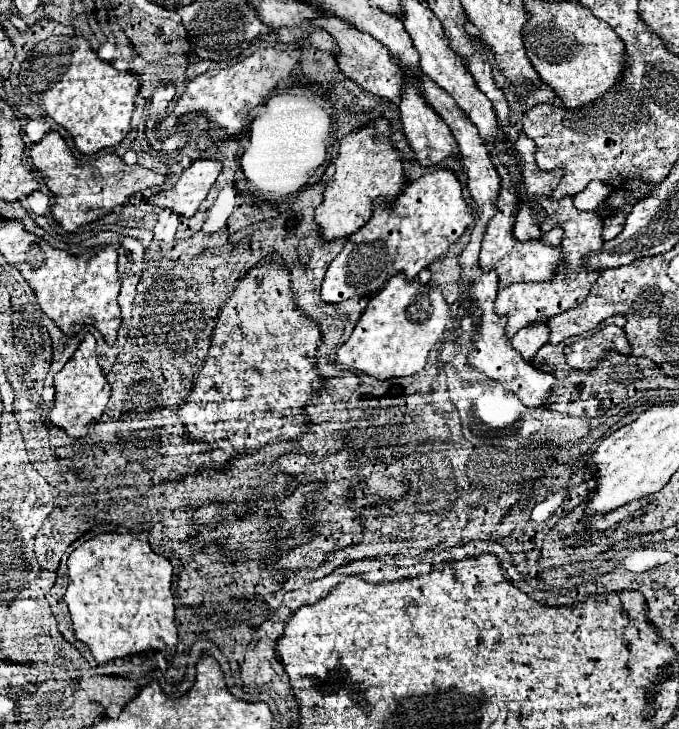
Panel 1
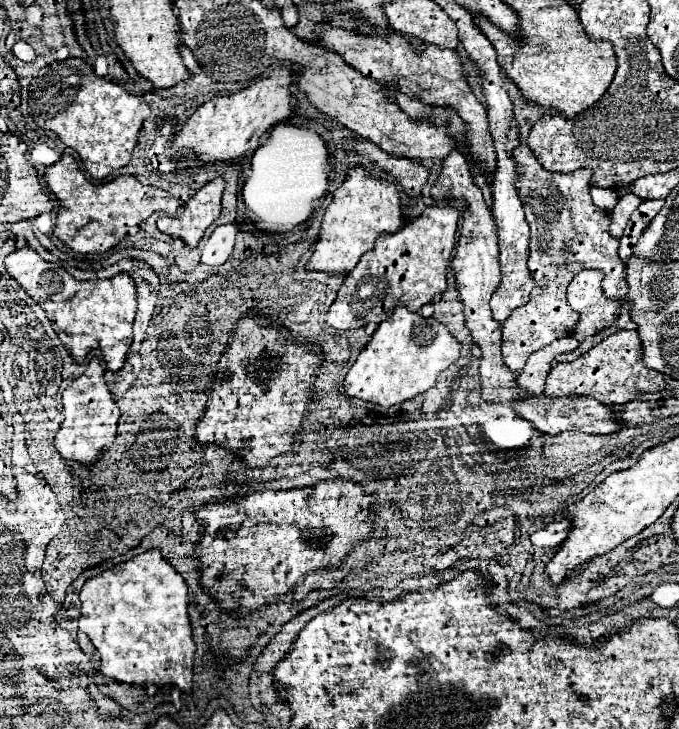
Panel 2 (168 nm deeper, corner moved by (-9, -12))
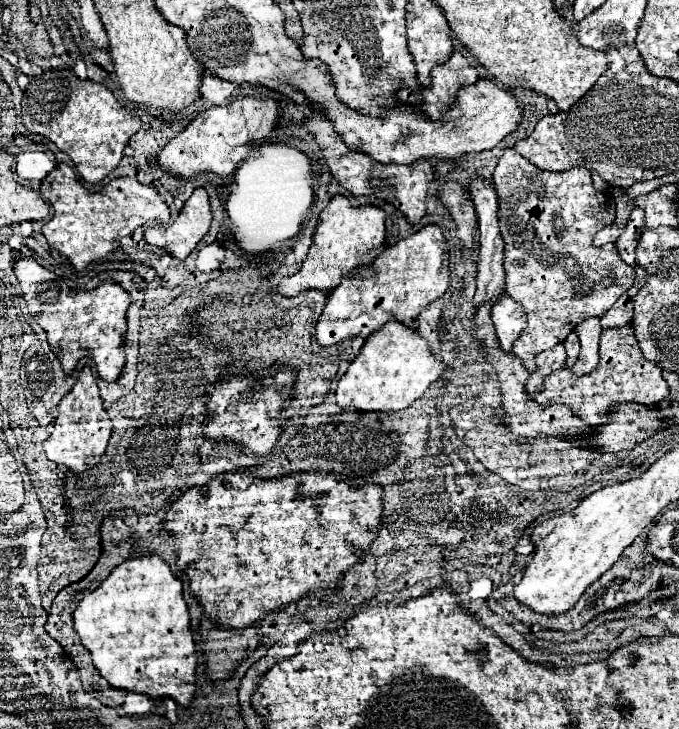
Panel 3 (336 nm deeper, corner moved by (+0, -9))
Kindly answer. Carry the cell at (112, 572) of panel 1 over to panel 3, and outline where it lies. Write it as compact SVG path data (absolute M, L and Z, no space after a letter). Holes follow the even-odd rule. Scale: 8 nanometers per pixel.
M156 555L126 559L100 583L98 589L86 593L74 611L74 625L82 645L90 651L94 667L116 689L146 693L150 697L172 697L180 705L188 705L194 697L196 647L190 633L190 615L182 597L182 581L172 575L168 563Z

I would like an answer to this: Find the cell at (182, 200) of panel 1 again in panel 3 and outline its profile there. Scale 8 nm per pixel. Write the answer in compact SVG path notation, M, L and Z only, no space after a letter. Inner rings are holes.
M198 187L184 203L180 215L172 225L146 227L144 239L150 245L170 251L178 259L186 259L196 243L208 233L212 223L210 197L204 187Z

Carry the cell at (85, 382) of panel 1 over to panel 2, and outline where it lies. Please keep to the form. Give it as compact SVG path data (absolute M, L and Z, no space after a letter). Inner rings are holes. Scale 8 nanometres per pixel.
M93 358L85 370L85 374L63 392L63 414L65 422L61 424L57 436L55 436L55 448L57 452L67 458L81 464L95 464L103 452L107 452L117 436L117 424L119 424L119 408L113 402L111 392L107 390L107 384L103 380L103 368L97 358Z

